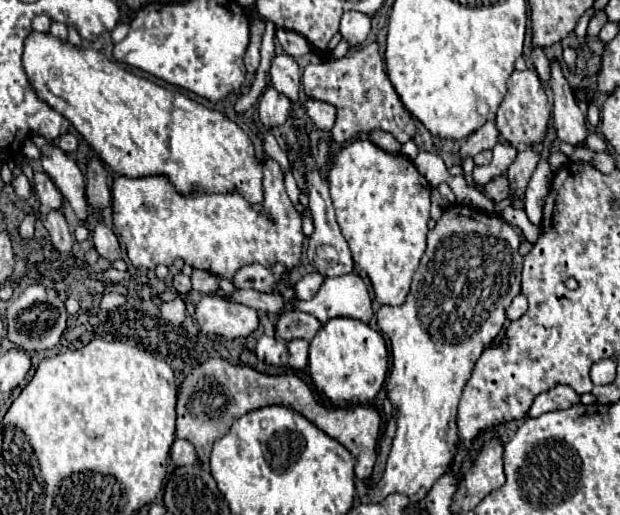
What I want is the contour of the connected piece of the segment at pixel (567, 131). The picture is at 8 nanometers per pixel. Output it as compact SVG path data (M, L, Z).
M551 61L549 67L551 67L549 85L553 89L553 99L555 99L553 123L557 127L557 137L567 143L583 145L585 137L587 137L587 123L585 123L581 109L575 103L571 85L563 71L563 63Z

